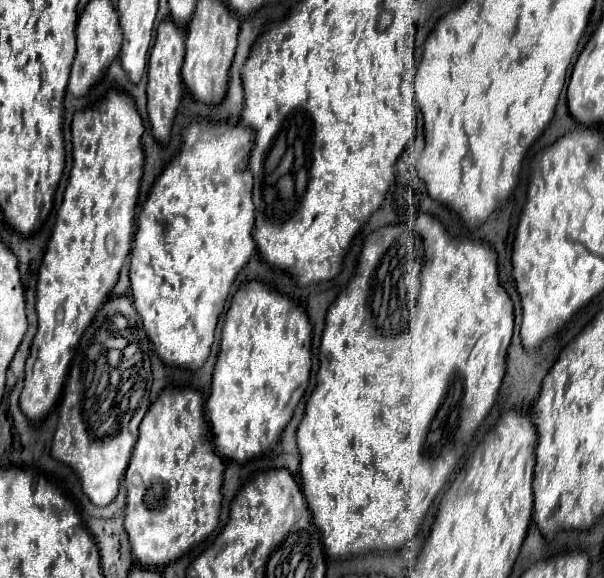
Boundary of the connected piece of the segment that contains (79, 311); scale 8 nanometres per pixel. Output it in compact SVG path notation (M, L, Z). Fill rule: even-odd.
M110 91L94 107L94 113L74 115L72 121L74 167L64 193L64 203L58 211L56 225L38 271L35 302L38 328L30 347L30 357L26 361L24 389L20 395L20 409L30 421L42 421L58 401L78 341L84 329L90 325L96 311L100 309L100 305L104 305L104 301L108 299L108 293L116 285L114 281L118 281L120 269L124 267L124 261L130 253L132 237L134 237L136 201L140 193L140 179L142 179L142 165L144 165L144 153L140 143L142 133L144 133L144 125L136 111L134 101L118 91Z

